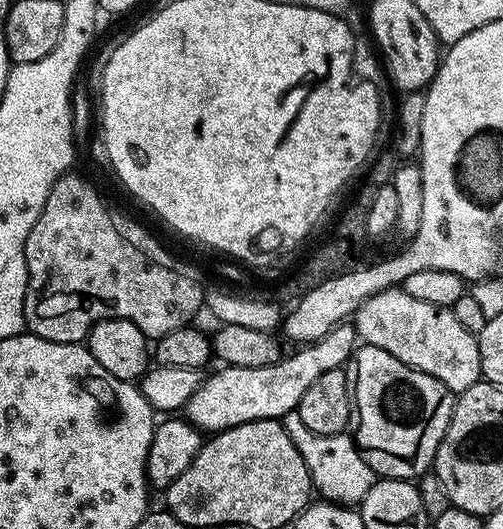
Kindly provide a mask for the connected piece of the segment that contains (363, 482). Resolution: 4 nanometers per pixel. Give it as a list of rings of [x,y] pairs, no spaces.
[[[298,411],[288,413],[282,417],[282,425],[288,430],[288,438],[296,442],[296,450],[300,450],[300,458],[304,458],[304,466],[308,466],[310,482],[315,493],[318,492],[323,501],[343,506],[361,505],[364,494],[372,490],[376,479],[372,466],[364,462],[360,450],[354,445],[353,435],[316,434],[304,426],[304,418],[300,418]]]

